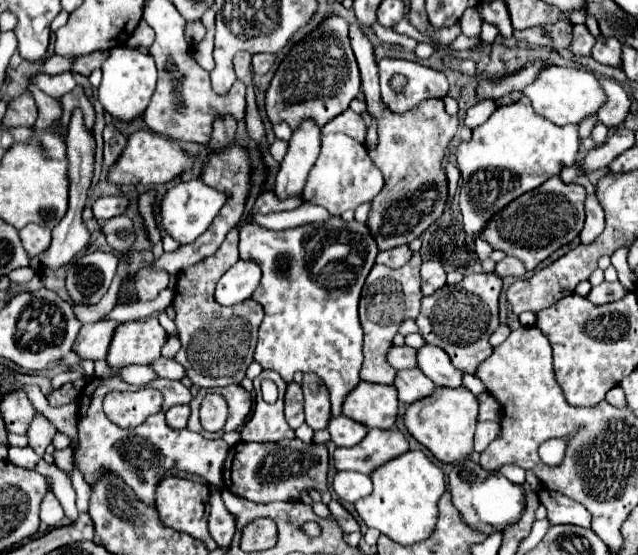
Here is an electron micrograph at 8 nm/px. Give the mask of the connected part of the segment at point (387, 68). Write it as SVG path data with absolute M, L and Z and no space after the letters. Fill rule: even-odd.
M382 59L378 63L380 69L380 87L382 87L382 101L394 111L402 113L410 107L418 105L422 99L430 97L444 97L448 91L446 75L434 69L428 69L424 65L418 65L414 61L402 61L402 59ZM394 73L402 73L408 79L404 93L394 93L390 89L390 77Z

